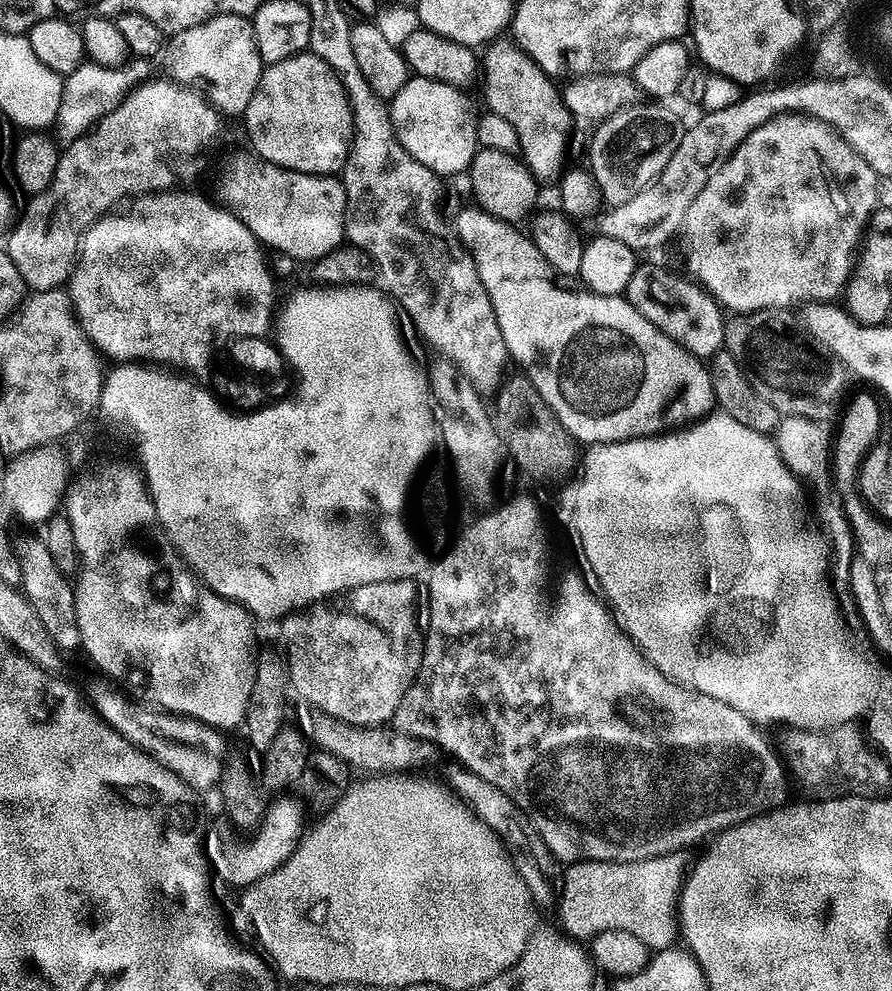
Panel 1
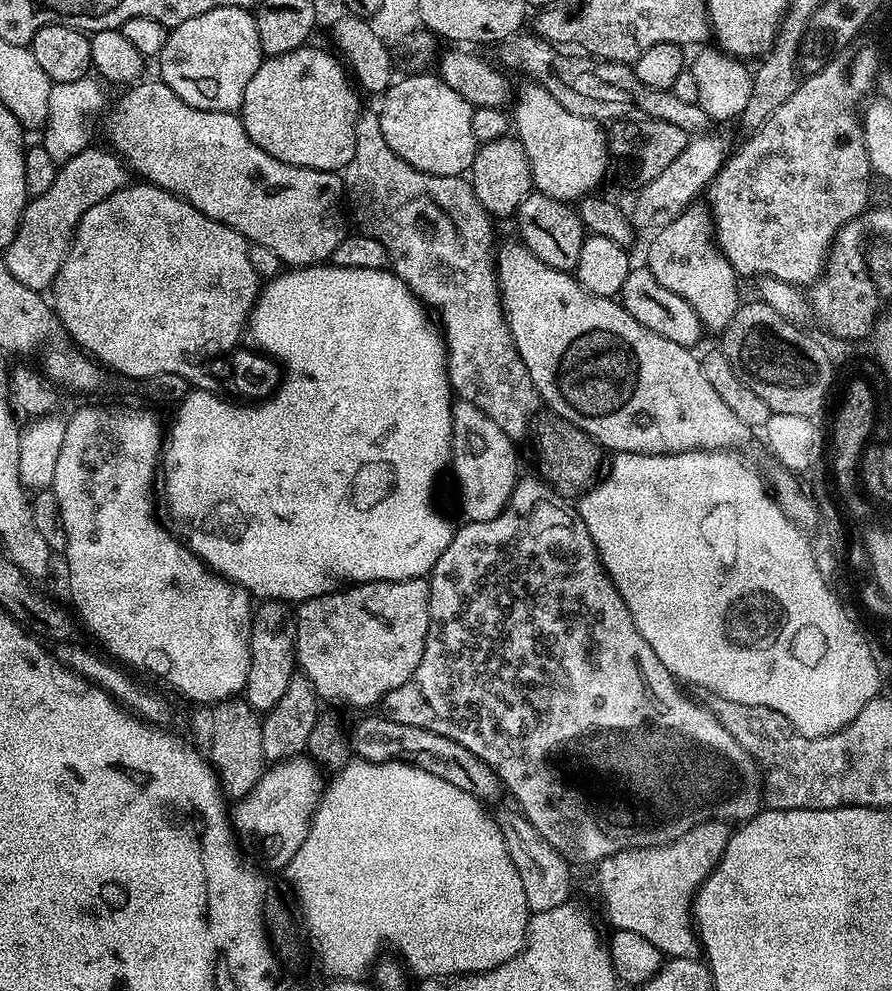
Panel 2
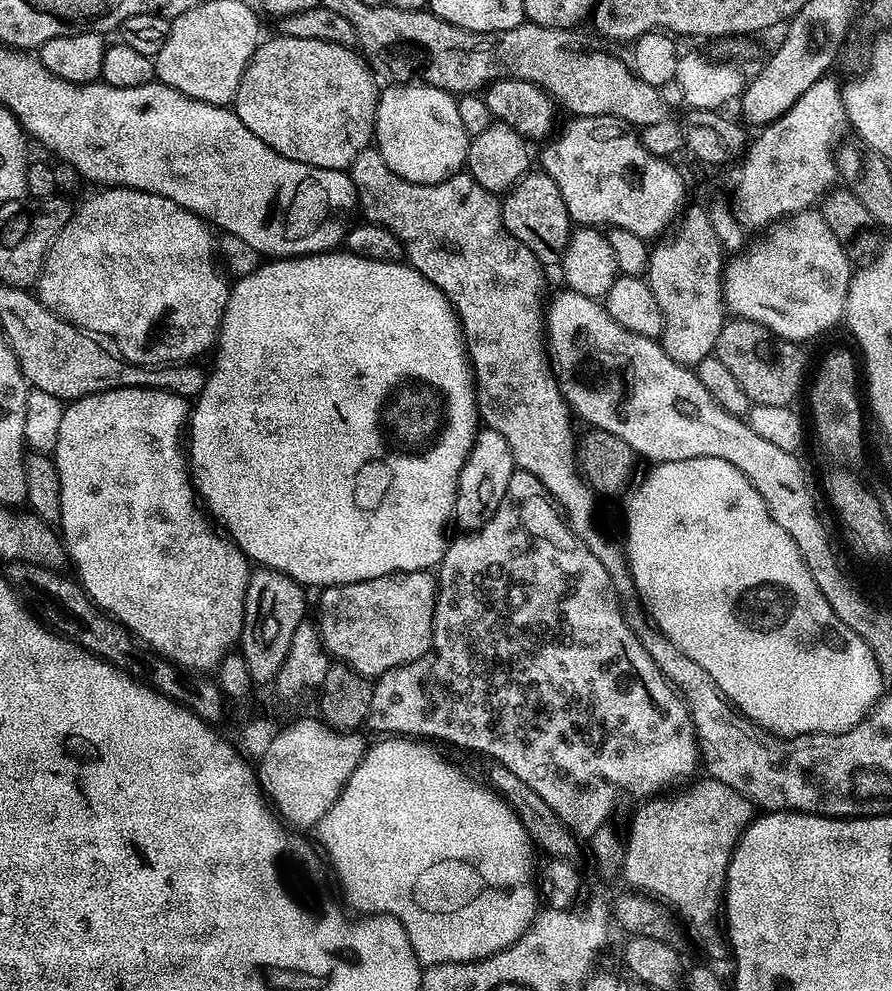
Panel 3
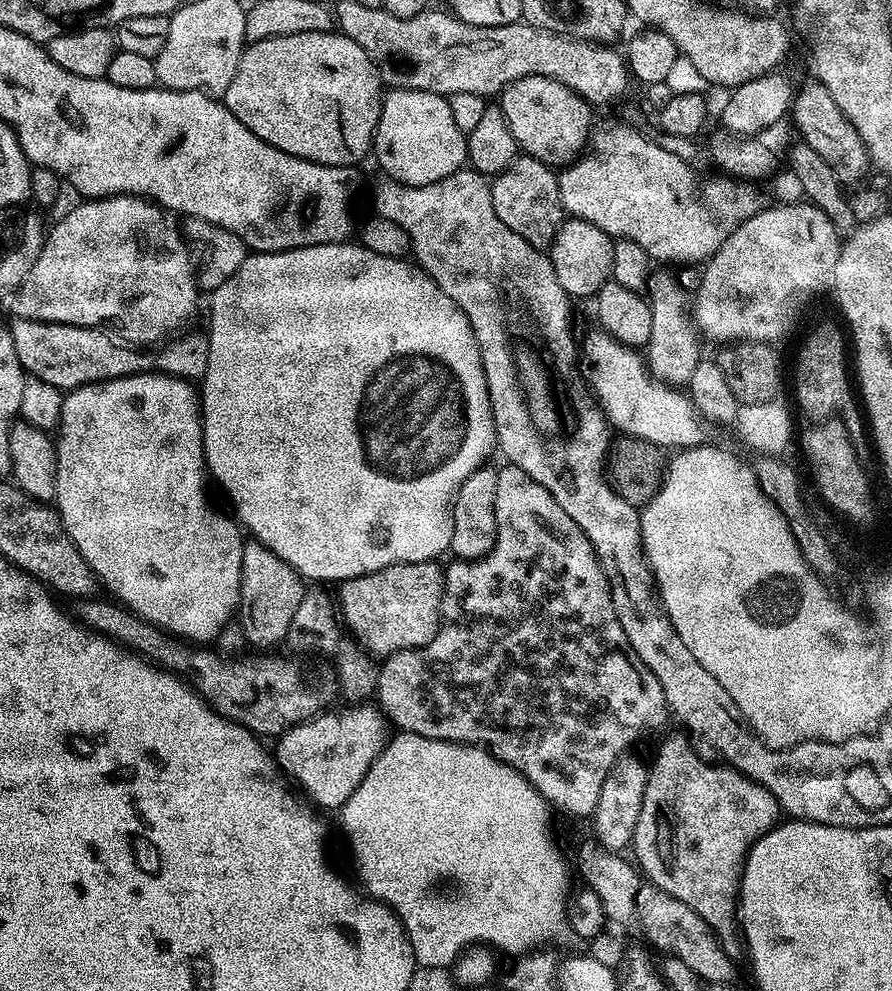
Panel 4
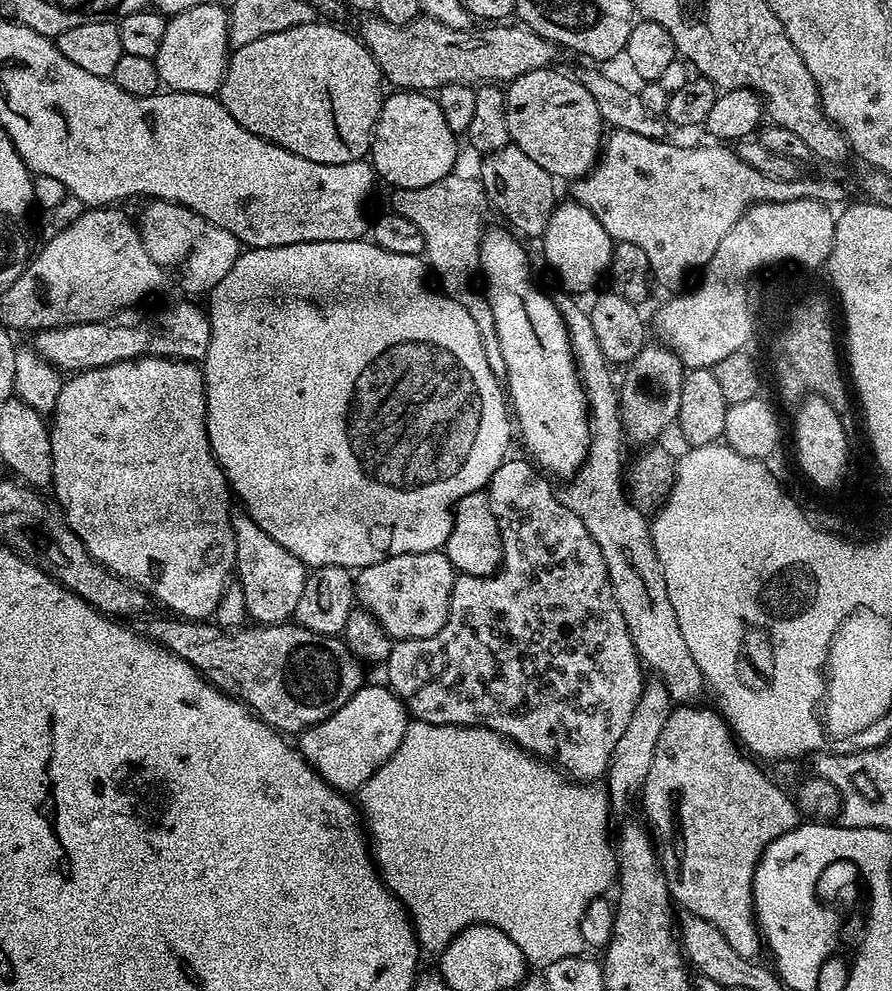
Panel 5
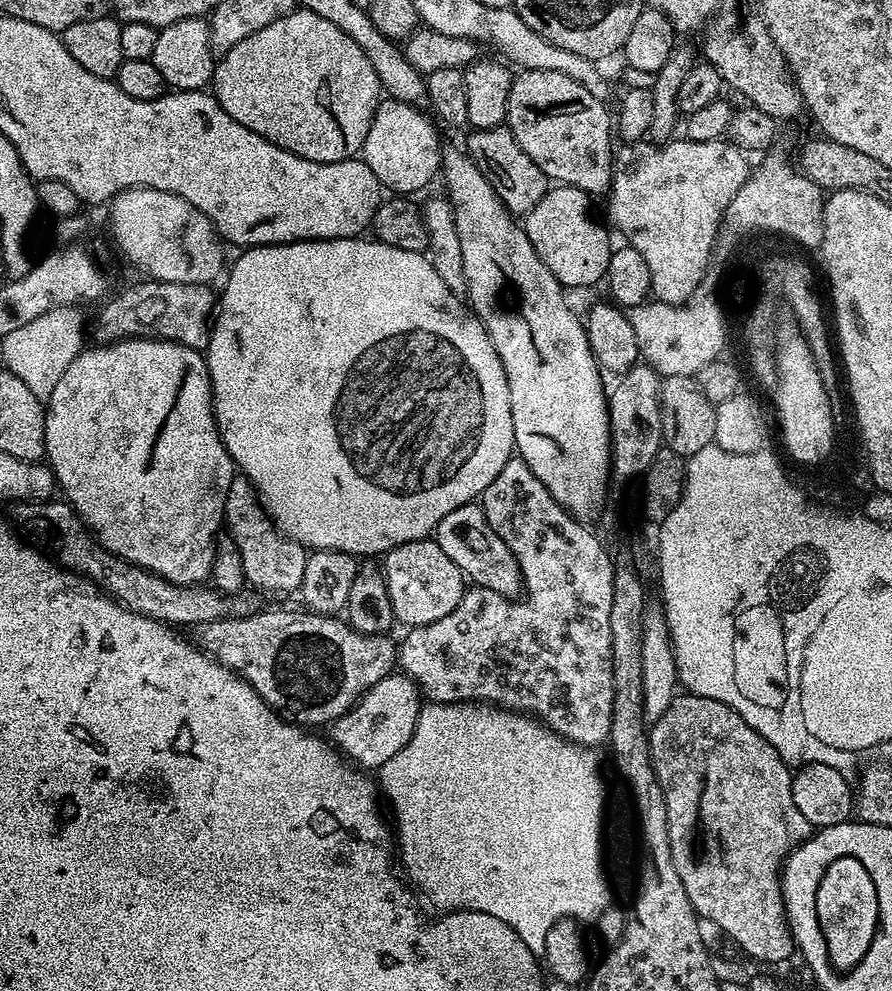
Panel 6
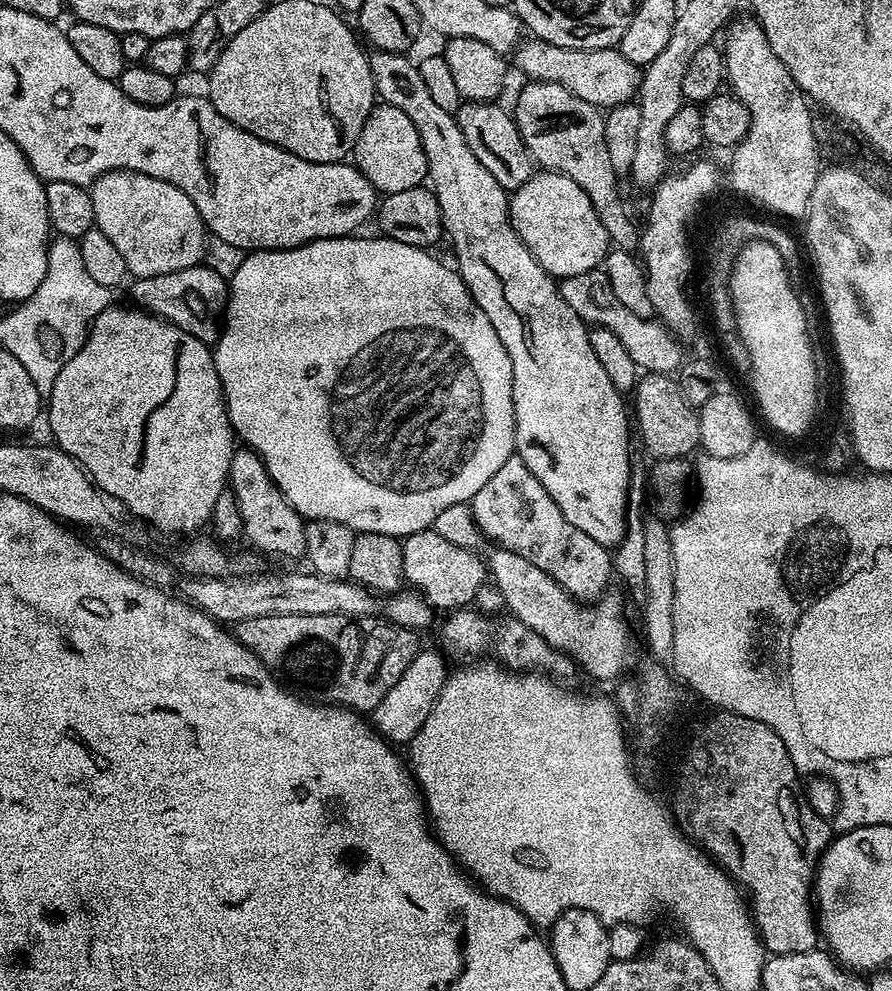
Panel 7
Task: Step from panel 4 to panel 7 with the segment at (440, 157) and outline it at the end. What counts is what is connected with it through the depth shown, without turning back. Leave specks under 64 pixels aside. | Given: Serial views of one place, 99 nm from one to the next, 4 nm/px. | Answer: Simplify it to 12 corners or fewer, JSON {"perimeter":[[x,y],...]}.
{"perimeter":[[380,102],[354,167],[380,194],[419,188],[428,163],[414,122]]}

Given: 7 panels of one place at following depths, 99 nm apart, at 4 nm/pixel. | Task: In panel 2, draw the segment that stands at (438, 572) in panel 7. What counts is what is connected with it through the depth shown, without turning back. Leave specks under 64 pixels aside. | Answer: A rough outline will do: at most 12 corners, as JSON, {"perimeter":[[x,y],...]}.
{"perimeter":[[428,581],[299,601],[296,663],[317,697],[379,705],[409,683]]}

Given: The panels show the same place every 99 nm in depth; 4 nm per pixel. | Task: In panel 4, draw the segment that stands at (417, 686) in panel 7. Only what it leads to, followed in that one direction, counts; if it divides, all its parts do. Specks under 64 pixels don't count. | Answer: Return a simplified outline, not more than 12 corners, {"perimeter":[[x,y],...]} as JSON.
{"perimeter":[[379,707],[324,710],[279,733],[274,759],[339,809],[390,736]]}

